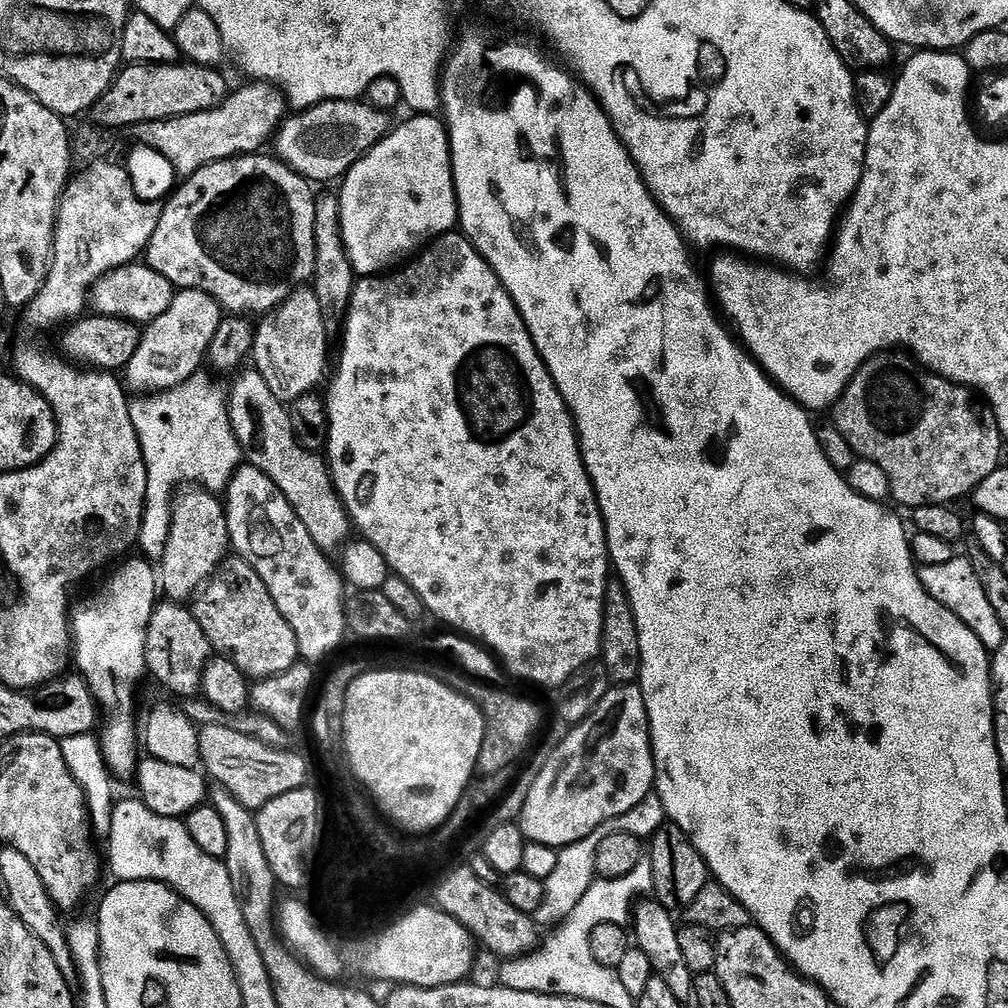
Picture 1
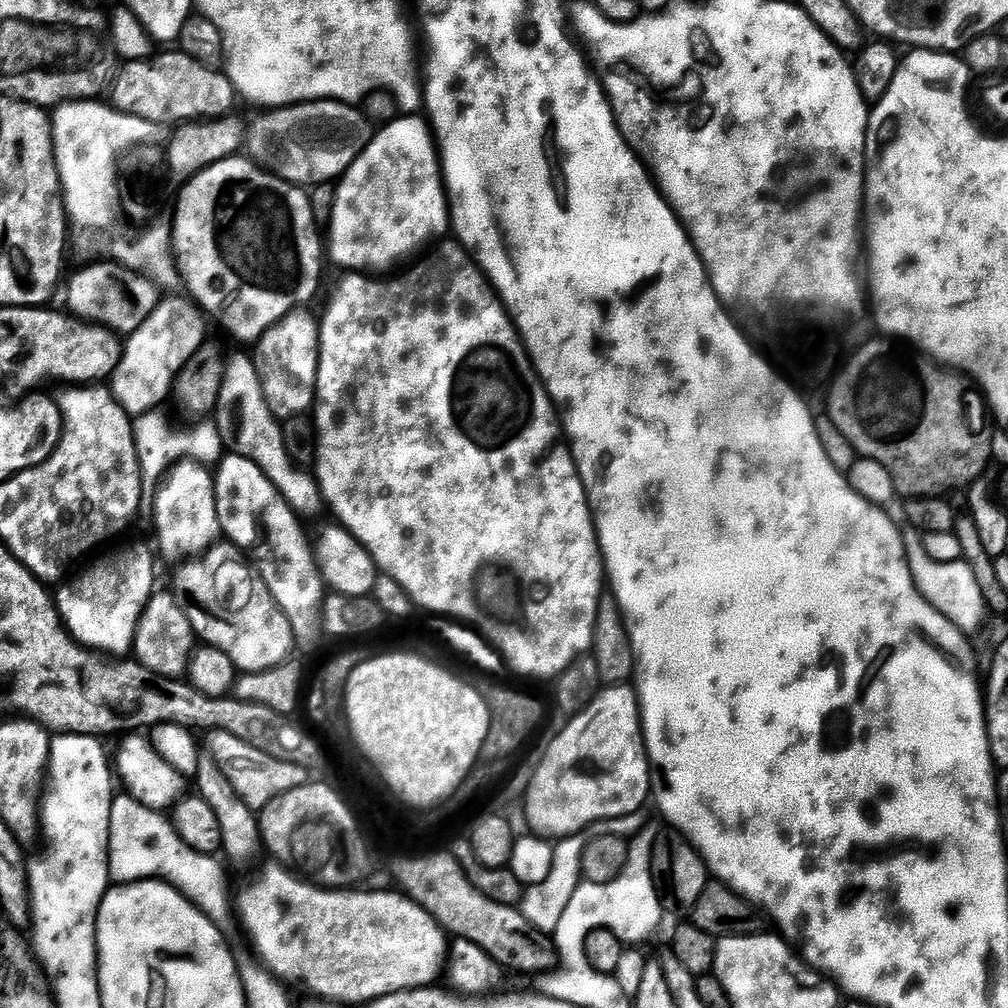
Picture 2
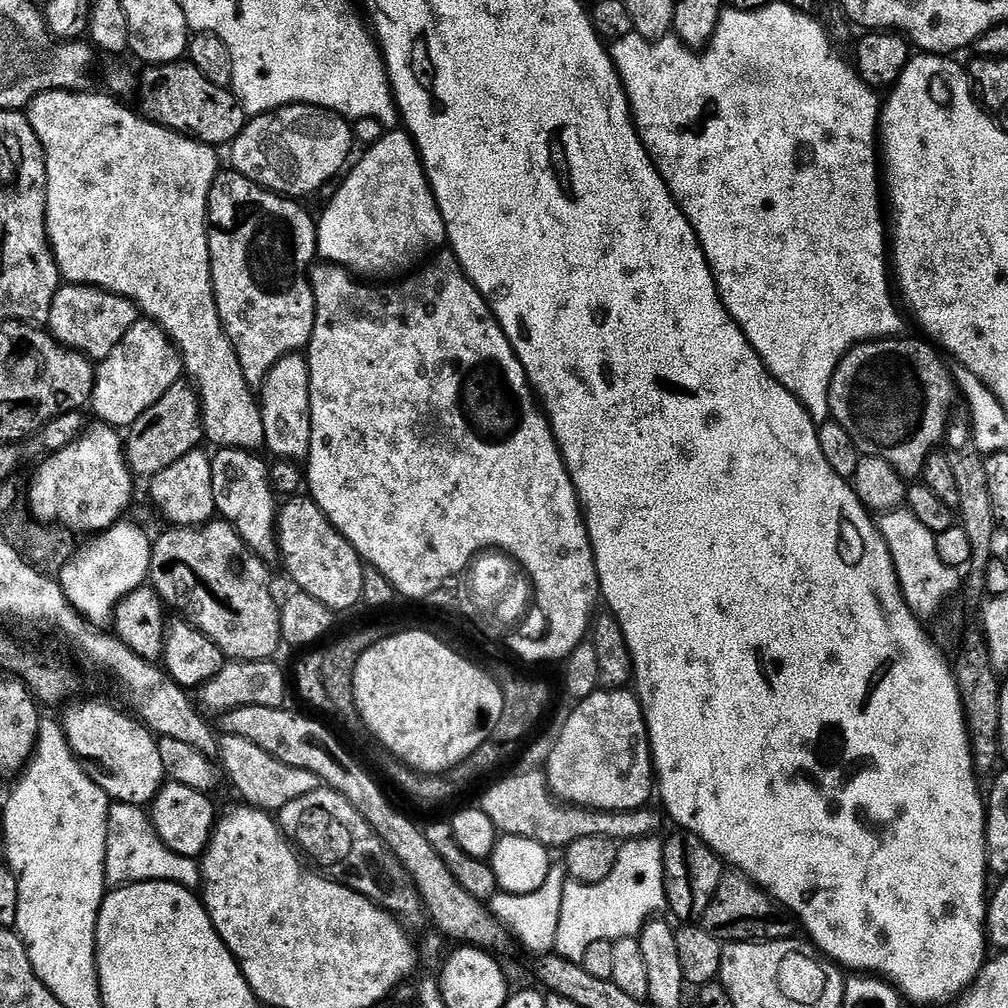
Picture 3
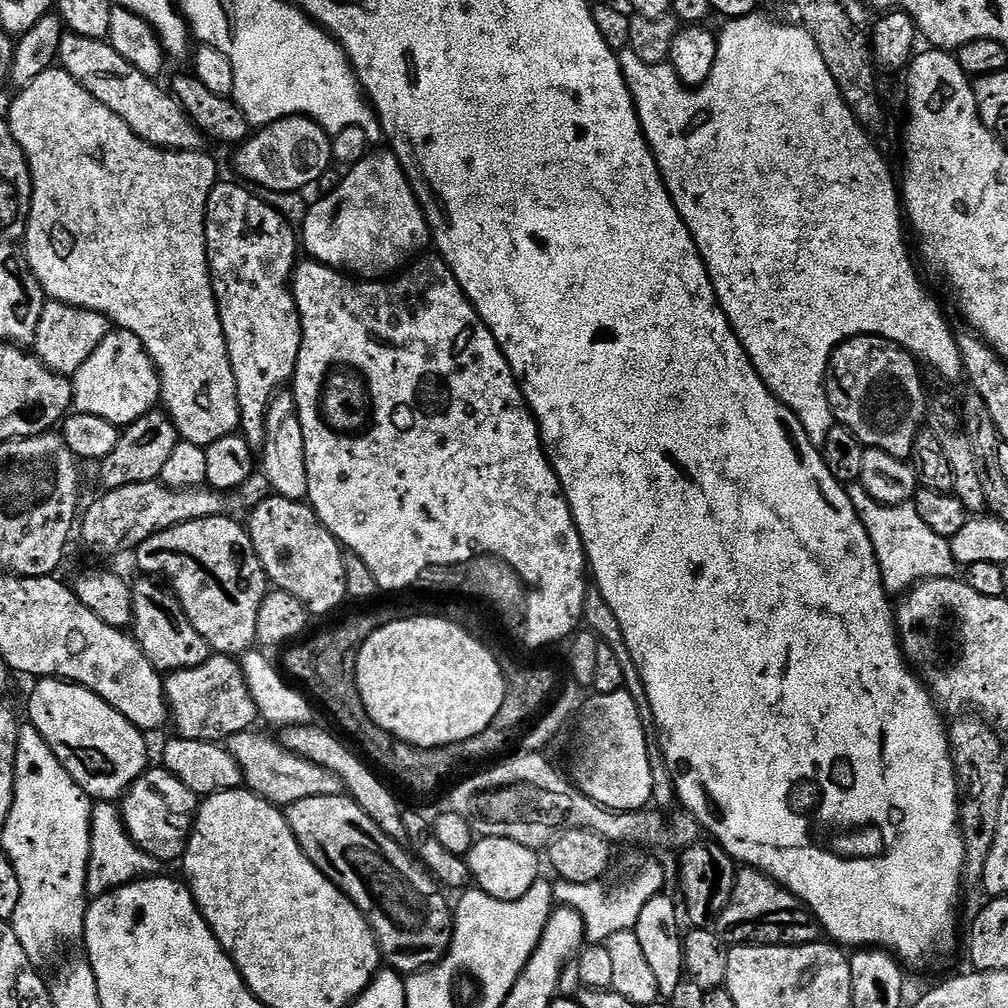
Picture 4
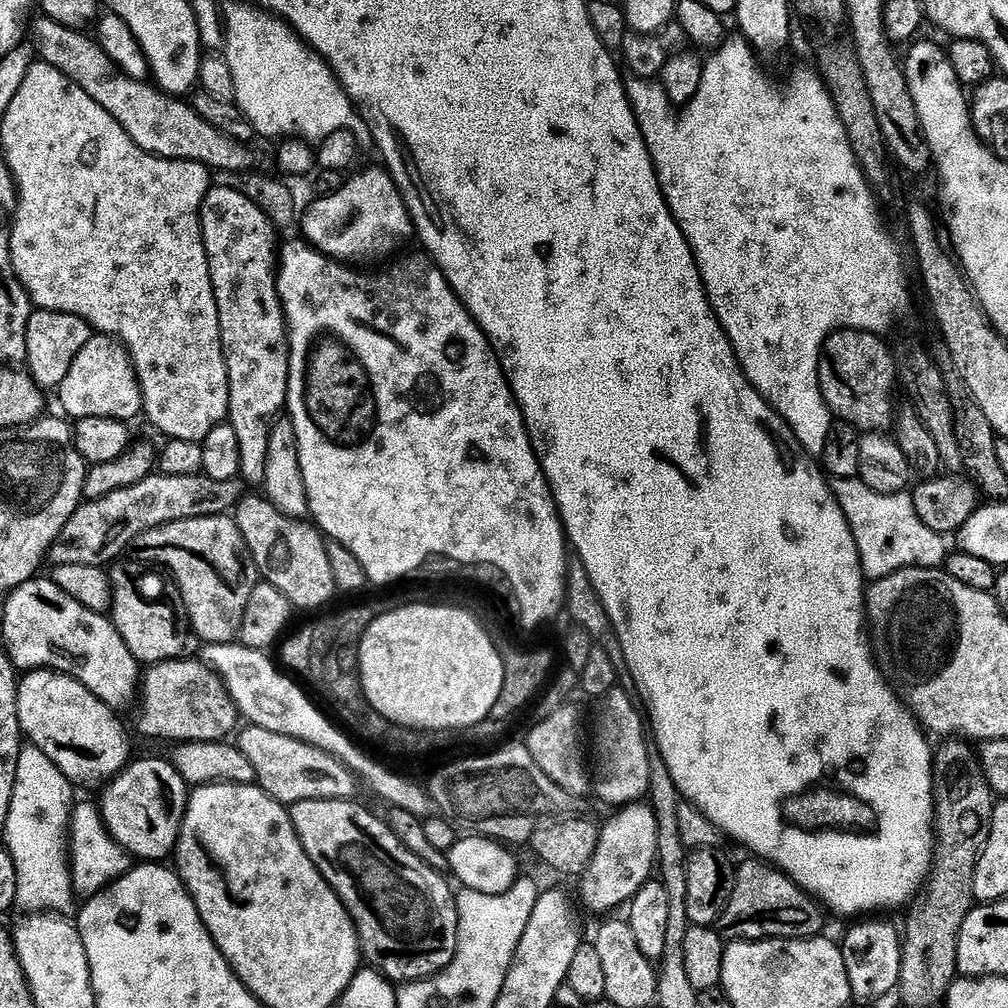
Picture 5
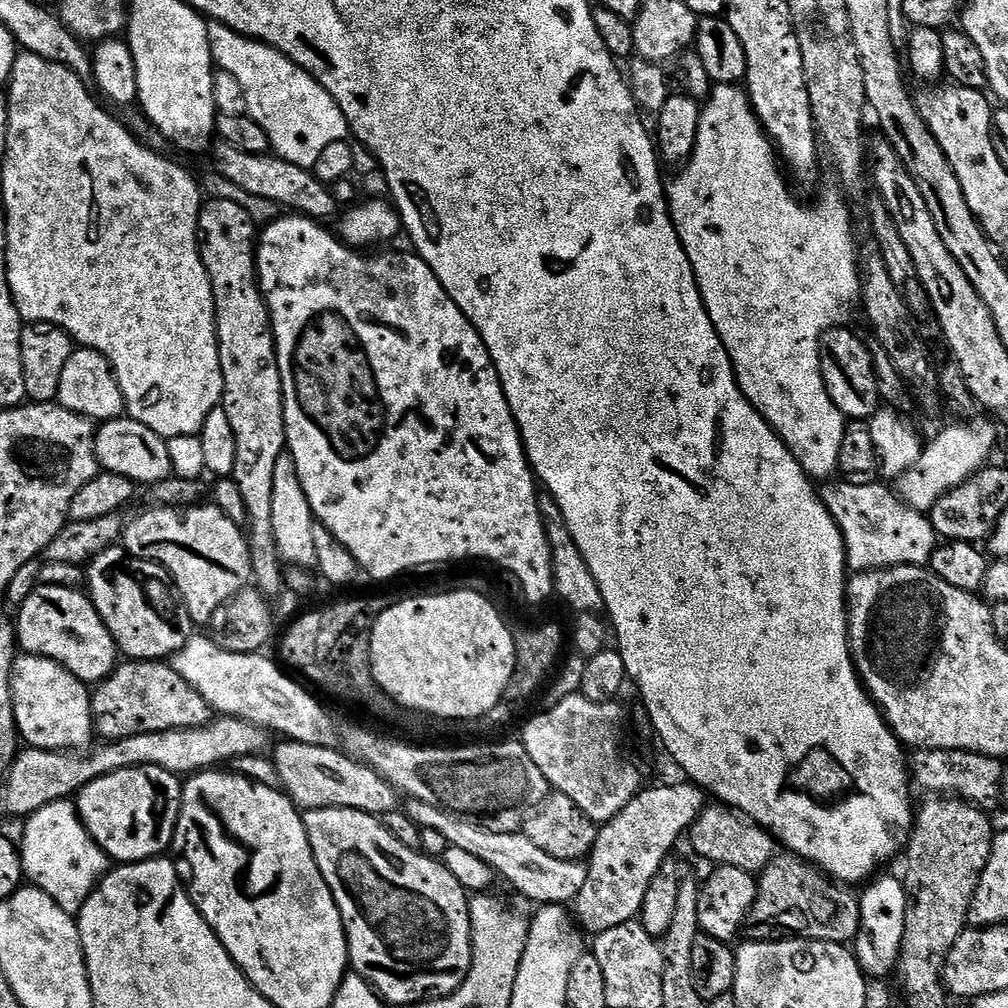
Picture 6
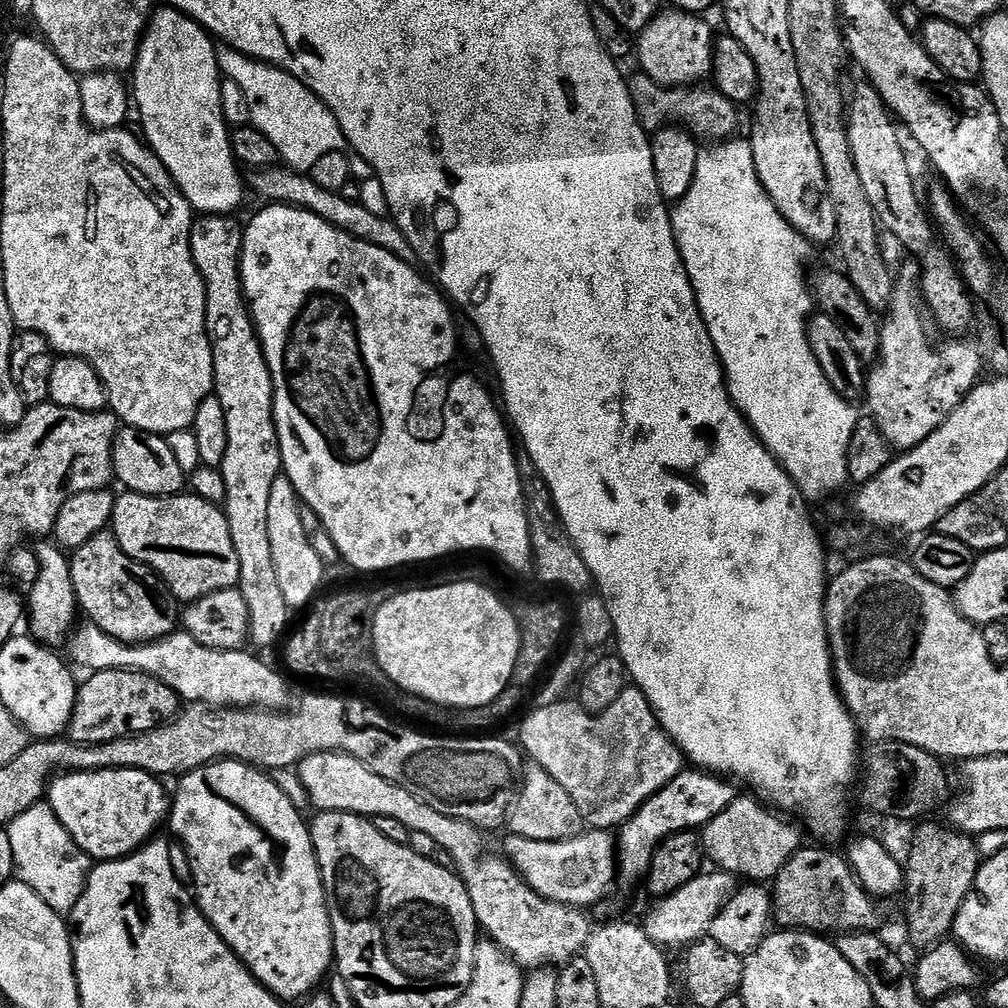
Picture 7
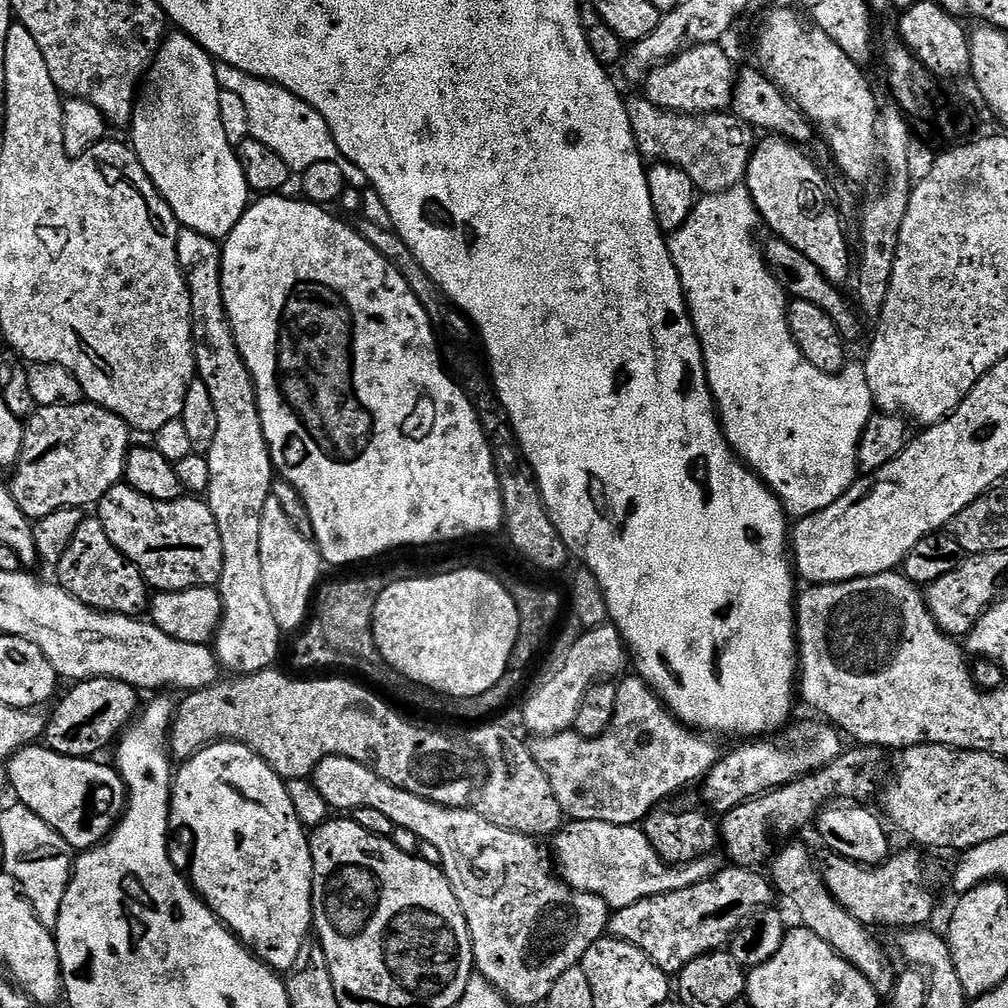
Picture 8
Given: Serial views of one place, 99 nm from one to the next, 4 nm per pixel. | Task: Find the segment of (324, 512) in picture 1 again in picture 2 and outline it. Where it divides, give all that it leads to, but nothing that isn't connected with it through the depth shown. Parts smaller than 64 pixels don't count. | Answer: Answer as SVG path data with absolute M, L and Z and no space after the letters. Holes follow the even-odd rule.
M236 352L224 360L220 397L214 411L214 426L224 439L225 449L234 450L235 455L250 458L274 482L274 486L286 498L286 502L297 514L316 512L322 508L319 499L304 496L304 484L310 480L309 473L294 466L284 445L284 429L281 421L270 410L264 397L262 382L258 378L256 361L251 355Z

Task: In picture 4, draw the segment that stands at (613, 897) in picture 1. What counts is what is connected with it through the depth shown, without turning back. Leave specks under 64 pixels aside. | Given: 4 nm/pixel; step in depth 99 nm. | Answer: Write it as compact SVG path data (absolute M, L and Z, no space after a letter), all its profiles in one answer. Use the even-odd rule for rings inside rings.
M654 859L641 866L627 882L608 888L603 881L594 883L568 883L562 879L553 881L553 901L560 906L574 909L580 916L585 939L589 943L605 943L612 934L635 929L642 907L651 897L665 889L664 868Z

